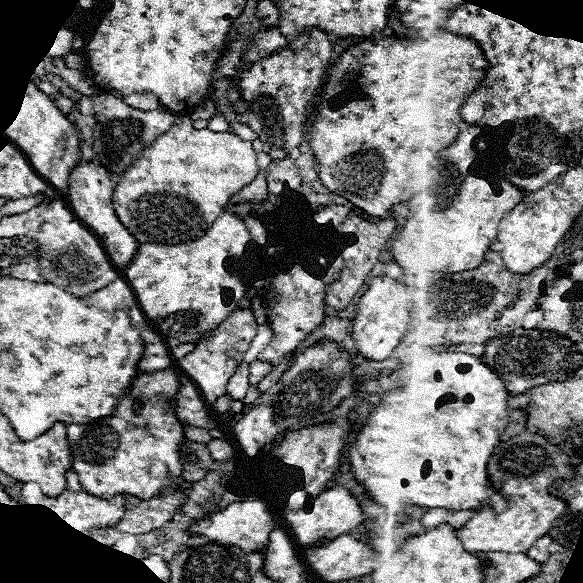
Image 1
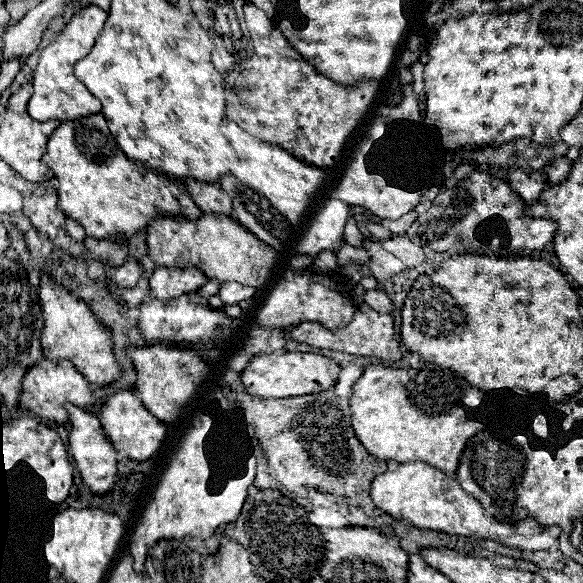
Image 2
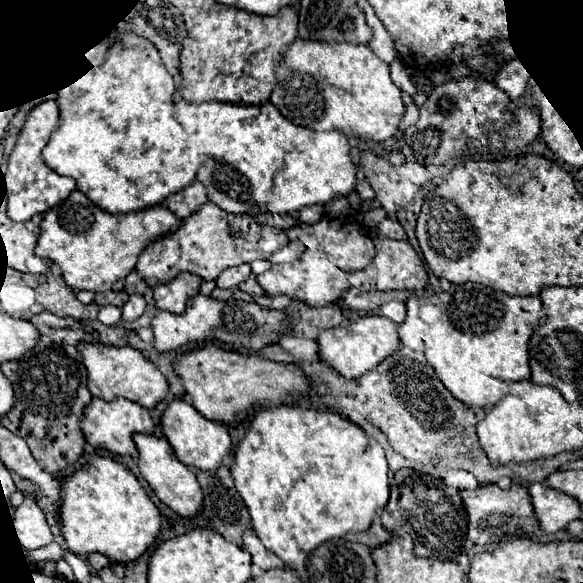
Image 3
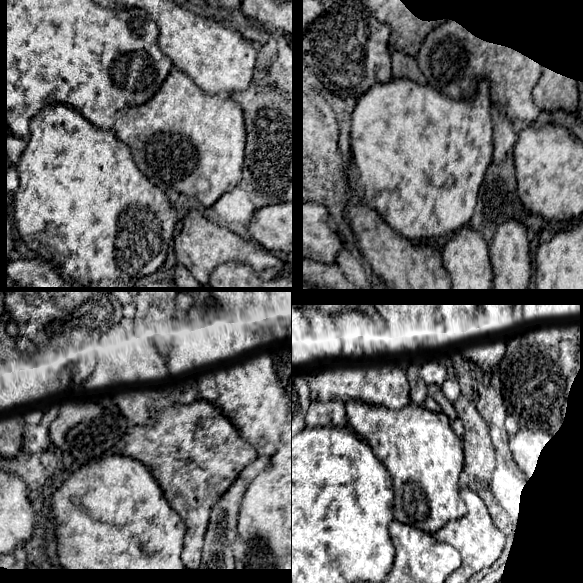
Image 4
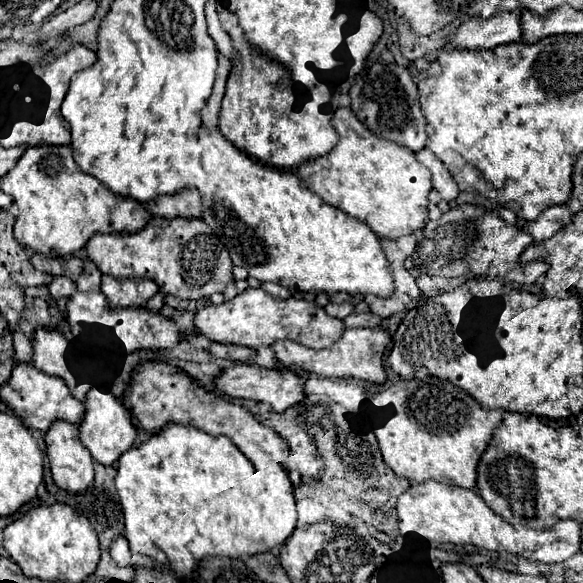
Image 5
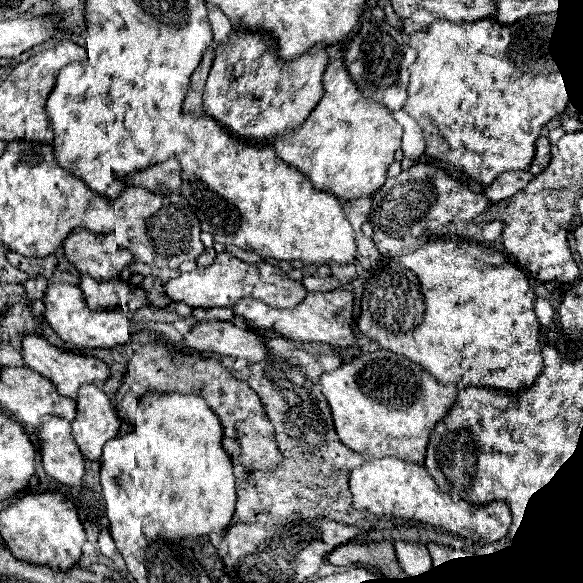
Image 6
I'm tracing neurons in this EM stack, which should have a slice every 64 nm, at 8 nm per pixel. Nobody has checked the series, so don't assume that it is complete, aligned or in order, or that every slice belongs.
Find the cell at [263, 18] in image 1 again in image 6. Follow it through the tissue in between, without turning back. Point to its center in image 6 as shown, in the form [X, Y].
[542, 157]

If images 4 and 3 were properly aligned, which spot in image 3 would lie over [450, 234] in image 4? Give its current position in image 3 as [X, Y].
[237, 452]

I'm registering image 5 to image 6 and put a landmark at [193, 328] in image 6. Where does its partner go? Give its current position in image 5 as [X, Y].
[215, 369]

